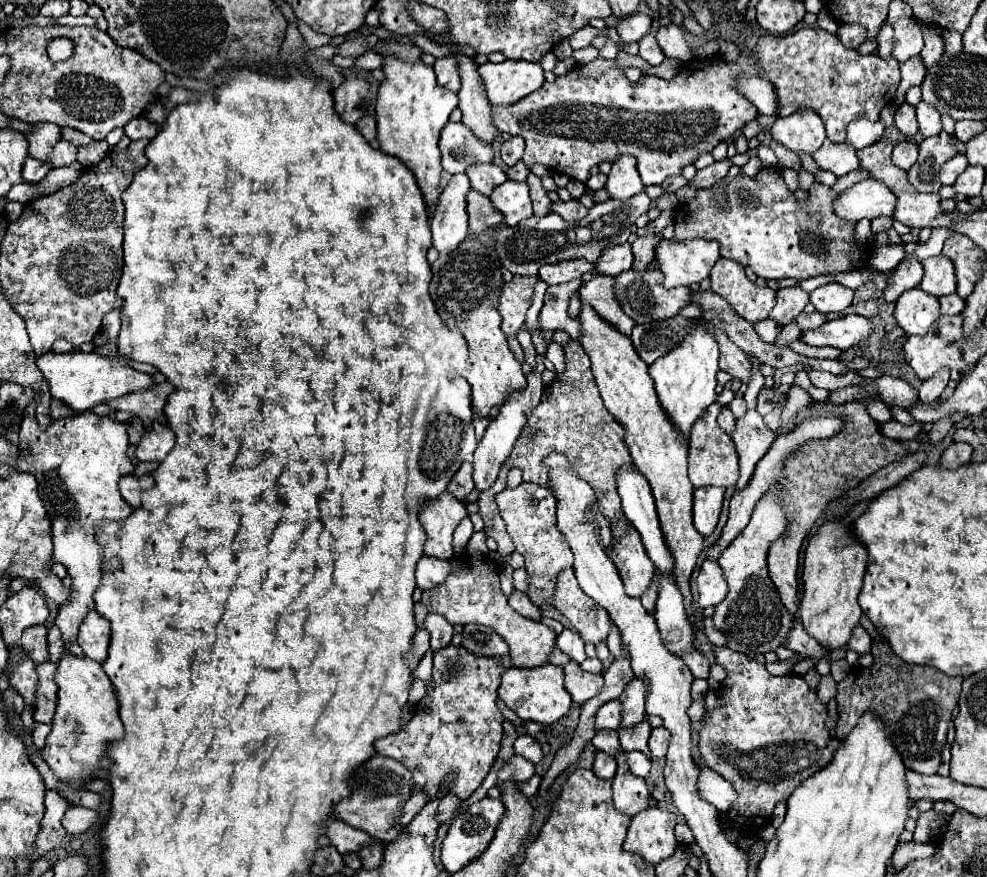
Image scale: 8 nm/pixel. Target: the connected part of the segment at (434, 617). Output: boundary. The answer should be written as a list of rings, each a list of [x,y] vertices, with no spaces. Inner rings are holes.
[[[430,613],[424,621],[424,627],[430,633],[430,647],[432,651],[438,651],[446,645],[450,645],[452,635],[454,635],[454,627],[446,621],[446,617],[438,615],[438,613]]]

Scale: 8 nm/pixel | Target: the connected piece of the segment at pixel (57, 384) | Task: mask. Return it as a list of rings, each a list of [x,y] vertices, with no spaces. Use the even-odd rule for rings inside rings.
[[[48,351],[46,355],[36,357],[36,365],[42,371],[44,379],[48,381],[52,397],[64,401],[74,411],[88,411],[100,403],[110,401],[110,399],[148,389],[154,383],[150,375],[134,371],[128,365],[120,365],[118,361],[100,357],[98,353],[82,353],[82,351],[54,353],[54,351]]]

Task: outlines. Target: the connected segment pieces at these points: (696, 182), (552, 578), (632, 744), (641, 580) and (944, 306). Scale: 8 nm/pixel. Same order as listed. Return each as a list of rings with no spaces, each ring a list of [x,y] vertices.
[[[724,159],[724,161],[716,161],[716,163],[712,163],[712,165],[700,169],[700,171],[694,175],[694,179],[688,181],[688,185],[694,187],[694,189],[712,187],[712,185],[716,185],[718,181],[722,181],[722,179],[726,177],[728,169],[730,169],[730,163],[728,163],[726,159]]]
[[[520,483],[518,487],[506,487],[496,495],[496,505],[506,523],[508,535],[514,541],[516,551],[524,557],[524,567],[528,573],[528,591],[530,601],[544,611],[546,605],[552,607],[552,595],[556,587],[556,577],[560,571],[572,567],[572,551],[566,547],[564,537],[556,529],[556,499],[548,487],[534,483]]]
[[[642,719],[636,727],[622,727],[618,729],[620,735],[620,743],[624,751],[642,751],[644,755],[650,757],[650,749],[648,749],[648,739],[650,739],[650,723],[646,719]]]
[[[630,527],[630,533],[620,541],[612,541],[610,549],[606,551],[620,571],[626,595],[642,597],[654,577],[654,563],[646,555],[638,531]]]
[[[956,293],[946,295],[946,297],[940,299],[940,311],[942,311],[942,315],[958,315],[964,309],[964,305],[966,303]]]

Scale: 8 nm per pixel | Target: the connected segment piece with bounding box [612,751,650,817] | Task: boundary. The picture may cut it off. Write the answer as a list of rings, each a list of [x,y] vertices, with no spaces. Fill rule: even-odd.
[[[620,751],[616,755],[618,769],[612,779],[612,791],[614,791],[614,807],[626,815],[636,815],[638,811],[646,809],[650,805],[650,793],[646,787],[646,781],[642,777],[636,777],[626,767],[626,753]]]

